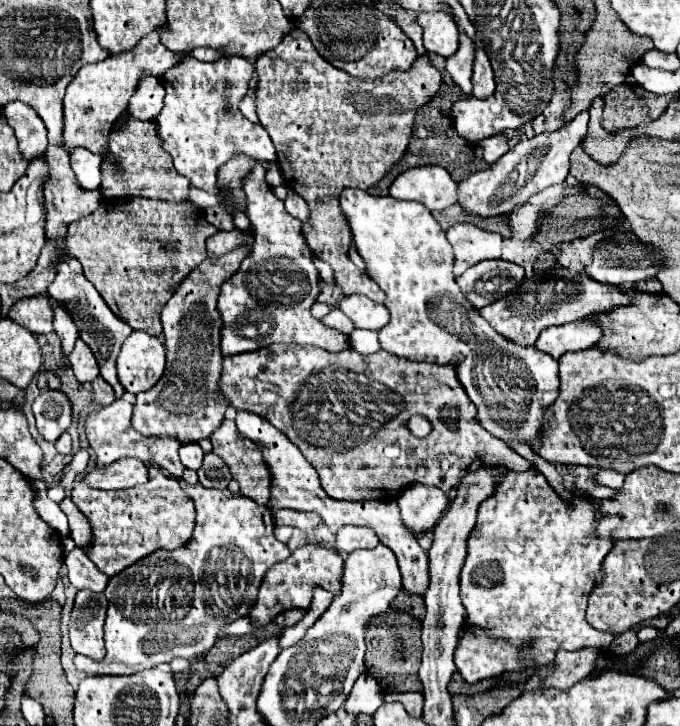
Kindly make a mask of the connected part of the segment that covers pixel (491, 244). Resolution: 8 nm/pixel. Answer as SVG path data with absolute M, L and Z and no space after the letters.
M464 222L454 224L446 234L456 254L454 276L460 276L464 270L482 260L498 260L502 256L502 236L498 232L482 230Z

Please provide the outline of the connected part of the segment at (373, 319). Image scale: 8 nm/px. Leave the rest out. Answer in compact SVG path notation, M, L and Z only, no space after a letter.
M346 296L340 304L340 310L354 322L356 328L380 330L388 324L390 312L384 304L376 304L366 296Z

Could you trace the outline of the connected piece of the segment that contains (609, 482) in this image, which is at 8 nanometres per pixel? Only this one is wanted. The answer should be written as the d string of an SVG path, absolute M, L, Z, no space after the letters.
M600 468L600 470L596 472L596 476L594 476L594 482L600 484L600 486L618 490L618 488L622 488L624 478L626 478L626 474L622 474L622 472L614 472L614 470L610 470L610 468Z

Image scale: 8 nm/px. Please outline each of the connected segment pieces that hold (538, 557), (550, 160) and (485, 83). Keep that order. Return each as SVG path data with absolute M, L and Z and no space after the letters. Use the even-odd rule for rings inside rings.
M530 470L530 472L510 472L508 476L502 478L502 482L498 484L496 492L486 498L480 508L478 508L478 520L476 520L476 526L474 530L470 532L468 536L468 552L466 552L466 560L464 560L464 566L462 566L462 572L460 572L460 598L462 598L462 604L466 608L466 616L464 616L464 626L470 628L470 630L464 630L458 638L458 646L456 646L456 652L454 652L454 664L456 664L456 670L460 672L460 676L470 682L470 684L476 684L480 680L486 680L486 678L496 678L496 676L502 676L506 672L524 672L528 668L534 668L534 670L540 670L540 668L546 668L554 662L554 656L560 648L564 650L578 650L578 648L608 648L610 642L614 640L614 634L610 632L600 632L596 628L592 628L584 616L586 616L586 606L588 606L588 596L594 588L594 584L598 584L598 580L602 580L604 572L602 572L602 560L606 558L606 554L610 552L612 548L612 540L610 540L610 532L620 524L620 516L606 516L602 518L600 526L598 526L598 532L600 532L600 538L592 538L590 532L594 530L594 522L596 522L596 512L598 512L598 506L600 502L592 502L592 500L586 500L586 498L580 498L576 496L574 498L574 504L568 506L560 500L560 496L554 492L554 488L546 482L546 478L542 474L536 474L536 470ZM490 642L498 642L502 648L490 648Z
M588 110L576 114L568 124L554 132L536 134L530 140L520 140L514 148L510 148L498 162L490 168L480 170L458 184L458 204L462 204L468 212L478 214L482 218L492 218L498 214L508 214L514 206L526 202L532 194L542 192L552 184L562 184L568 176L568 156L580 144L588 126ZM524 158L524 174L518 172L518 164Z
M476 48L474 54L474 76L472 76L472 96L474 98L488 98L492 96L496 84L494 84L494 74L490 68L490 60L484 52L484 48Z

